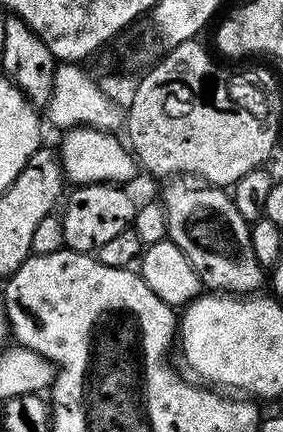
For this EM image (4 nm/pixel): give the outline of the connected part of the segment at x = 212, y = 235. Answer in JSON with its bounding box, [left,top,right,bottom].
[162,183,266,295]

